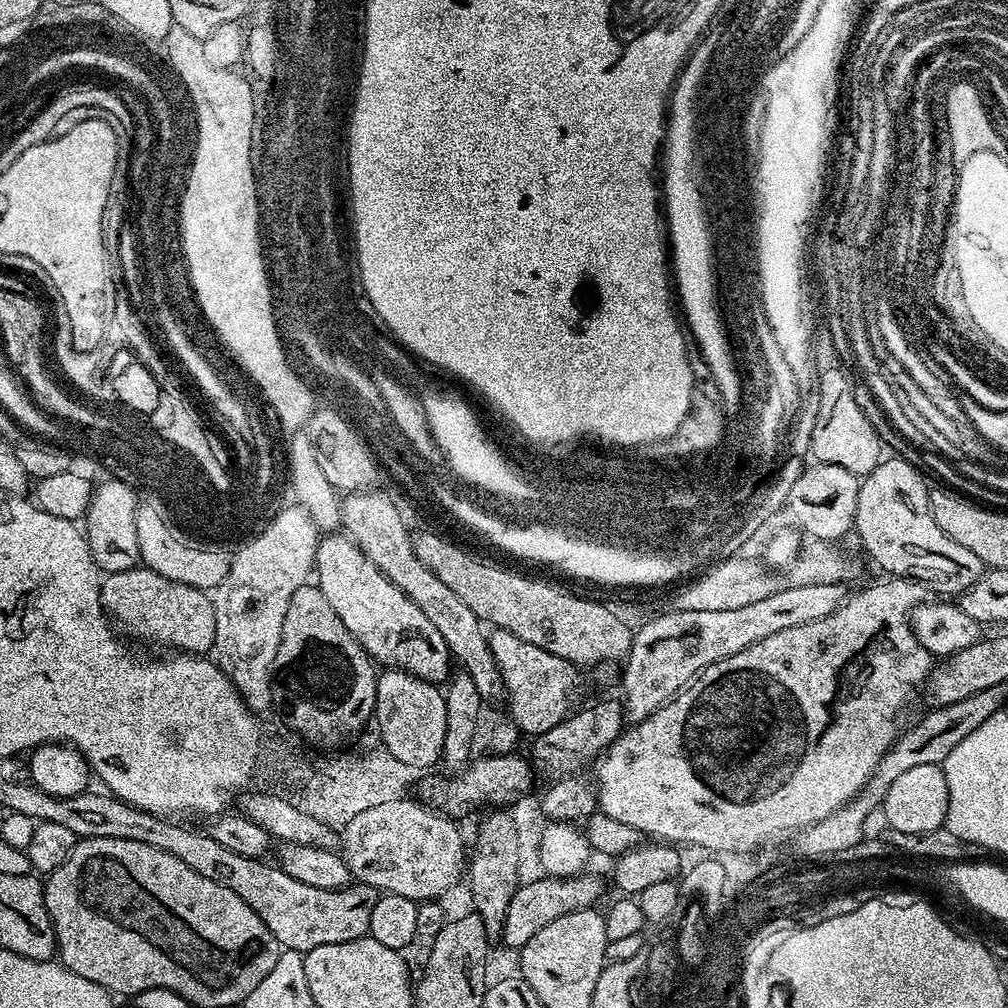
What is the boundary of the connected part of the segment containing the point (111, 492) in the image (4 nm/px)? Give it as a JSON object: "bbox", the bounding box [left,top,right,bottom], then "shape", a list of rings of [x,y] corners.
{"bbox":[86,480,141,573],"shape":[[[106,480],[95,485],[86,513],[86,539],[90,554],[101,573],[141,567],[138,533],[134,527],[137,503],[138,492],[124,481]]]}

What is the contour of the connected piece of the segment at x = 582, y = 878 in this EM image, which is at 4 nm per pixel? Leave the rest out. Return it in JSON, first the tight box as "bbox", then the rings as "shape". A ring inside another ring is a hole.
{"bbox":[502,874,604,950],"shape":[[[579,874],[576,876],[558,877],[541,875],[541,880],[521,883],[514,898],[510,898],[510,910],[506,910],[506,922],[502,933],[502,941],[508,948],[519,950],[542,930],[542,926],[550,926],[554,918],[562,918],[562,914],[577,912],[583,908],[596,908],[604,888],[596,876]]]}

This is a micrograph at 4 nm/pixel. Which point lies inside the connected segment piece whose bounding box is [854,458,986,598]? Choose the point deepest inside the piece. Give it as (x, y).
(893, 518)

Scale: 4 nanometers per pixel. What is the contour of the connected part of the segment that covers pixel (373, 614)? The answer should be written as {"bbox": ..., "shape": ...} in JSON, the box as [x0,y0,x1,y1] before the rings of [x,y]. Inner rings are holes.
{"bbox":[314,534,450,682],"shape":[[[328,534],[317,543],[314,580],[326,594],[334,614],[342,618],[342,626],[354,634],[377,665],[399,668],[433,682],[449,675],[450,653],[442,634],[353,539],[344,534]]]}

